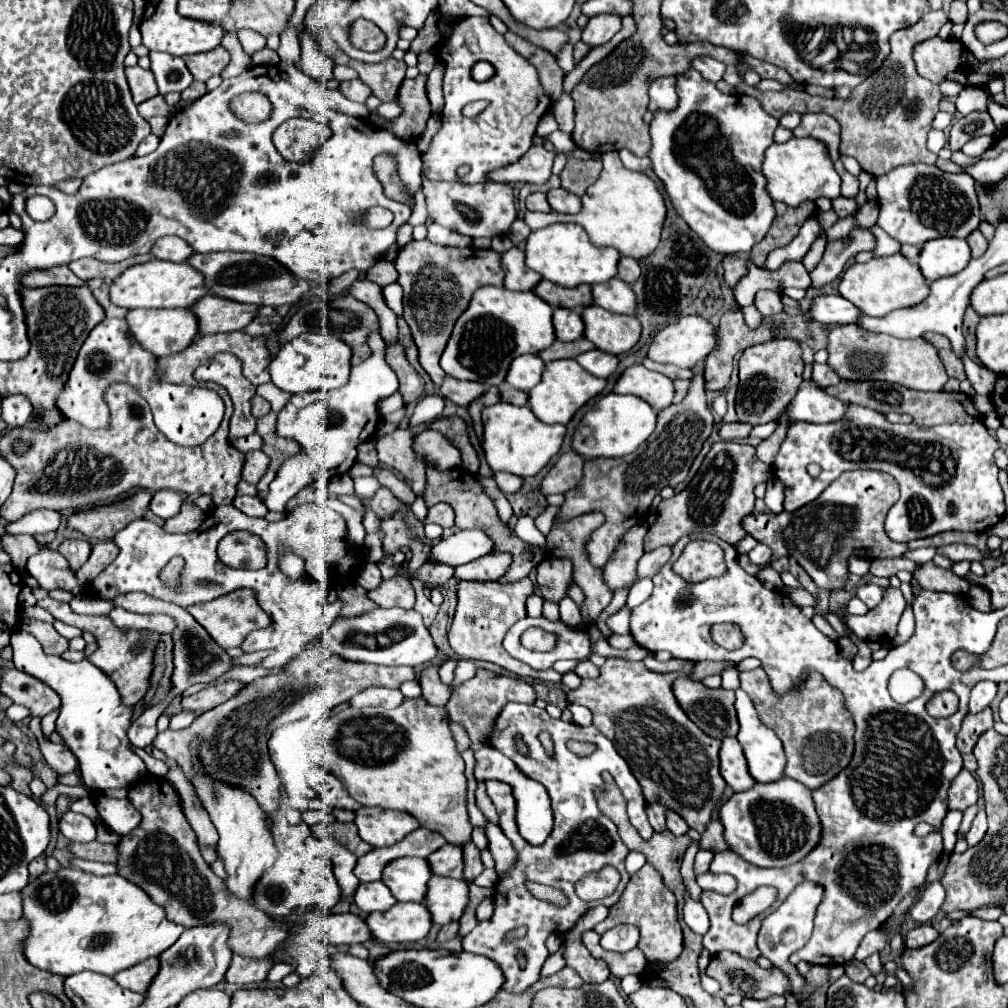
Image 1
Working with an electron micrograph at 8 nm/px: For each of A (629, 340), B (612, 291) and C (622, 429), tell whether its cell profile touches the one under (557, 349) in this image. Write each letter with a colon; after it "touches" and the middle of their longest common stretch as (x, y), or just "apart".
A: touches (589, 340)
B: apart
C: apart

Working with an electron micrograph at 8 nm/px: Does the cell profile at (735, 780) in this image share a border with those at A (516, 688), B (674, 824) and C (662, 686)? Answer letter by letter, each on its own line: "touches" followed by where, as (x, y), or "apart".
A: apart
B: apart
C: touches (719, 763)

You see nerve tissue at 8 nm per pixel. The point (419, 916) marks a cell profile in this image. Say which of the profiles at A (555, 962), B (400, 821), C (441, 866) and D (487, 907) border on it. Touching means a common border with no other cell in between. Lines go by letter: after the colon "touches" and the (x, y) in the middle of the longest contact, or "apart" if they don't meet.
A: apart
B: apart
C: apart
D: apart

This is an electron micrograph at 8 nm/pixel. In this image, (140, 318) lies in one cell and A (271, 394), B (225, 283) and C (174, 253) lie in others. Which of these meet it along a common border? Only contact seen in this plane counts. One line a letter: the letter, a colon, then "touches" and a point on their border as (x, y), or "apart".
A: apart
B: apart
C: apart

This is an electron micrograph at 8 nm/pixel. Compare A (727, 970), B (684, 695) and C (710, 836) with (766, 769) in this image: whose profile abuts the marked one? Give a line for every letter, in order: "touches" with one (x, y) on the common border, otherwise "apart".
A: apart
B: touches (736, 714)
C: apart

